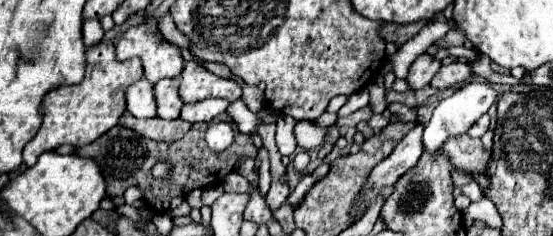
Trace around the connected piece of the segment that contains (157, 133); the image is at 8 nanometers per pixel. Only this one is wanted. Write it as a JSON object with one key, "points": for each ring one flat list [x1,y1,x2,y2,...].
{"points":[[124,112,120,118,120,124,126,128,136,130,140,136,150,138,150,140,162,140,162,142,174,142,180,140,188,130,190,130,190,122,184,122,182,118,176,120,164,120,164,118,148,118,148,120,138,120,132,118,132,114]]}

